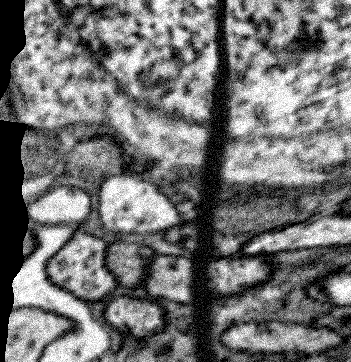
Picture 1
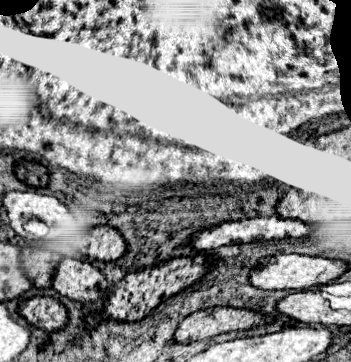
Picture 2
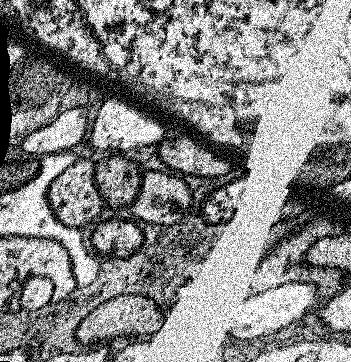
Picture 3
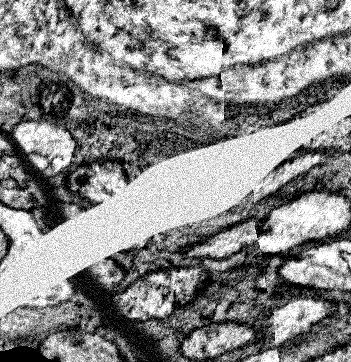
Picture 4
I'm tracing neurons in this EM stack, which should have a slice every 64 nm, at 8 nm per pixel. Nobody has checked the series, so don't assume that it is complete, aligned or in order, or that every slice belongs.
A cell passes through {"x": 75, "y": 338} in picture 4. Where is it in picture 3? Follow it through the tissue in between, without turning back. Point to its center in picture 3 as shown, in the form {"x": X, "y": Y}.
{"x": 121, "y": 316}

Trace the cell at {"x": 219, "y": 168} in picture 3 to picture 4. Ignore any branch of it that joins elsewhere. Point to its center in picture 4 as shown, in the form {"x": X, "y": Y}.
{"x": 98, "y": 182}

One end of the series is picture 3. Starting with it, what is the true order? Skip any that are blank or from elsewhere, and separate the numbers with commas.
3, 1, 2, 4

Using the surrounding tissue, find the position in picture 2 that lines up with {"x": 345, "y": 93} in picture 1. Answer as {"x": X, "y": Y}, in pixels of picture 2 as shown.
{"x": 316, "y": 66}

